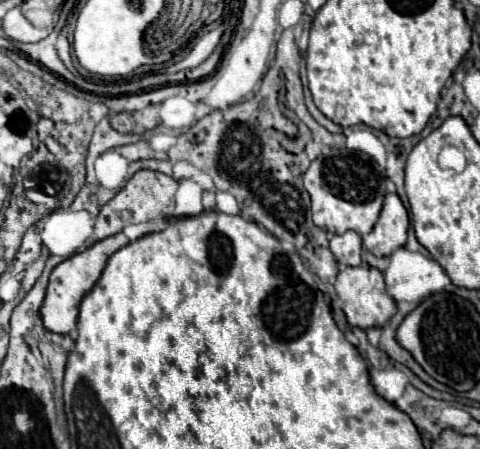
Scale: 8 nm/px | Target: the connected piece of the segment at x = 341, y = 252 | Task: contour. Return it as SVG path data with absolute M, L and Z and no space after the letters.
M356 232L334 234L330 238L330 250L340 264L360 266L362 262L362 238Z

